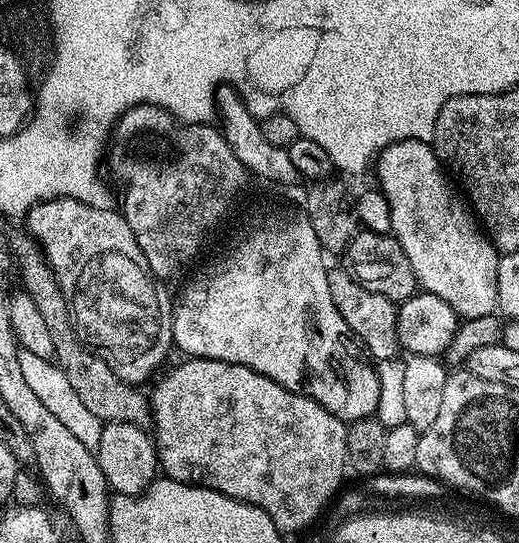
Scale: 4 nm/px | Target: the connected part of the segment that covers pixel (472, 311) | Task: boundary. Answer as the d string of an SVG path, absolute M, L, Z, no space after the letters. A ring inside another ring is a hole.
M413 138L395 142L380 151L375 166L378 188L390 204L391 235L402 244L419 289L442 296L464 320L496 314L500 254L480 222L470 216L465 199L452 191L433 147Z

